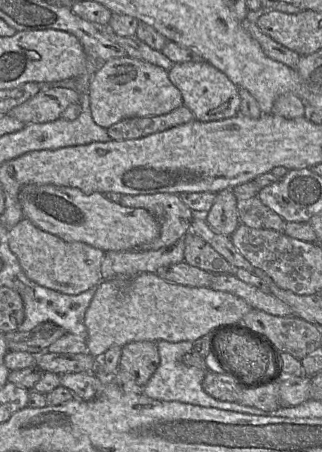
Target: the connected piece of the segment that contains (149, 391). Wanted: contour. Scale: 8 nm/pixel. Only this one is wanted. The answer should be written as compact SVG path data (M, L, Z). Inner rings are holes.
M164 340L156 342L160 356L159 366L152 375L148 383L142 388L142 393L149 398L160 401L178 401L191 405L216 408L225 411L244 413L256 416L265 416L265 411L254 407L243 406L238 402L224 402L209 396L202 387L207 370L196 367L189 367L183 363L185 354L193 352L192 342L182 341L178 343L170 343Z

